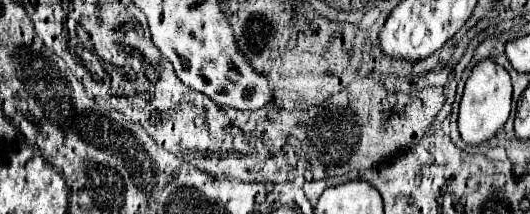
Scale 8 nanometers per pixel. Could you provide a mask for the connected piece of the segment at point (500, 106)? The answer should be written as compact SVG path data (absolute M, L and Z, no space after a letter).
M493 60L479 62L471 70L471 76L467 78L463 98L461 98L461 108L459 108L461 140L465 144L481 144L481 142L493 138L507 122L509 112L511 112L511 78L509 78L509 74Z

